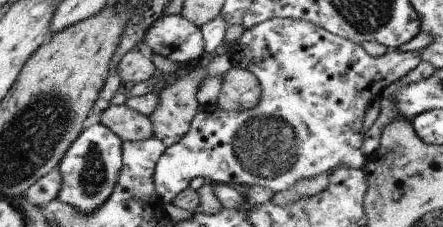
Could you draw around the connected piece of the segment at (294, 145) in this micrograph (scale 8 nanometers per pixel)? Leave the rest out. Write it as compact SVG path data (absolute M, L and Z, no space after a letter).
M270 17L245 29L227 54L231 64L251 70L260 81L258 105L248 111L222 111L216 104L199 107L186 135L168 146L154 166L154 193L164 205L171 203L187 181L196 176L203 177L207 183L224 183L239 189L260 185L275 194L294 187L298 179L328 174L340 165L361 169L365 157L360 152L363 138L360 129L366 107L374 97L380 97L387 85L402 79L421 62L418 50L396 48L371 57L360 45L332 35L314 23L292 17Z

